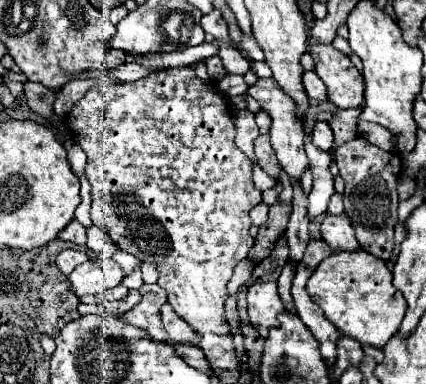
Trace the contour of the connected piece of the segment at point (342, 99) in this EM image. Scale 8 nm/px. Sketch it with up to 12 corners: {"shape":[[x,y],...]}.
{"shape":[[314,45],[316,75],[338,109],[364,107],[364,77],[334,45]]}

